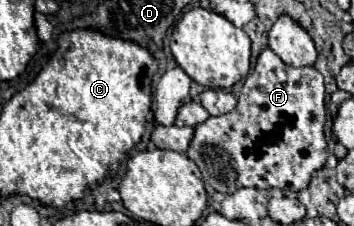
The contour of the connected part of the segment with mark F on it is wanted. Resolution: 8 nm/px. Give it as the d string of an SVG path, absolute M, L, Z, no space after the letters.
M266 48L258 56L254 72L244 80L242 92L238 96L238 106L228 114L210 116L206 122L194 128L196 134L190 142L188 158L196 162L204 182L222 194L234 194L238 186L280 188L292 192L304 190L312 178L312 172L320 170L328 158L324 140L325 96L325 83L316 68L286 66L270 48Z

